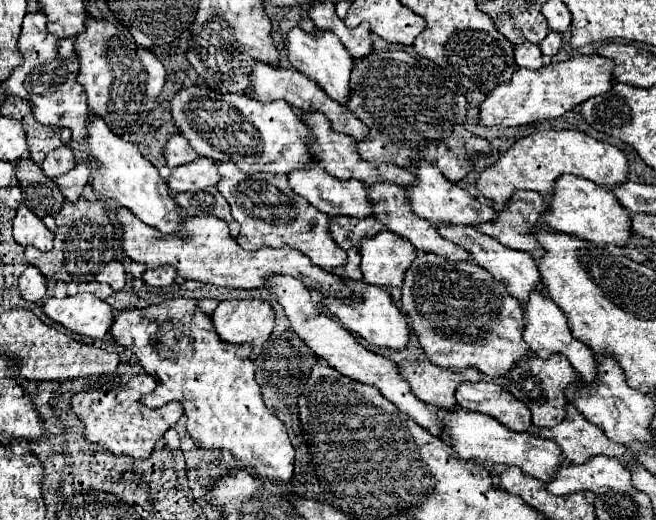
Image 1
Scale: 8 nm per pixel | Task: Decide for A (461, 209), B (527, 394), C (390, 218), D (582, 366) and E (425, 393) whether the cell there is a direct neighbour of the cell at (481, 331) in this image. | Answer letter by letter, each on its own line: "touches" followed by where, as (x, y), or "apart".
A: apart
B: touches (515, 363)
C: touches (443, 256)
D: touches (523, 329)
E: touches (454, 368)

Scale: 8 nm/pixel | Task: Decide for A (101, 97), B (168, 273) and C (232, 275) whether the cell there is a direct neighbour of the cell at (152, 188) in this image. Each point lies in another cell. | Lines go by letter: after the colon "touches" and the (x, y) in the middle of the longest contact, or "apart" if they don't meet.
A: touches (108, 126)
B: apart
C: touches (150, 224)

